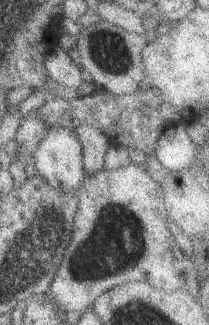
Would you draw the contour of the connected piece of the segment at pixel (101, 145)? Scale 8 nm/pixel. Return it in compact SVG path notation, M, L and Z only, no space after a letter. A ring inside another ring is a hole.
M91 125L75 127L73 133L78 138L81 147L84 172L94 173L103 169L103 157L109 148L105 135Z

